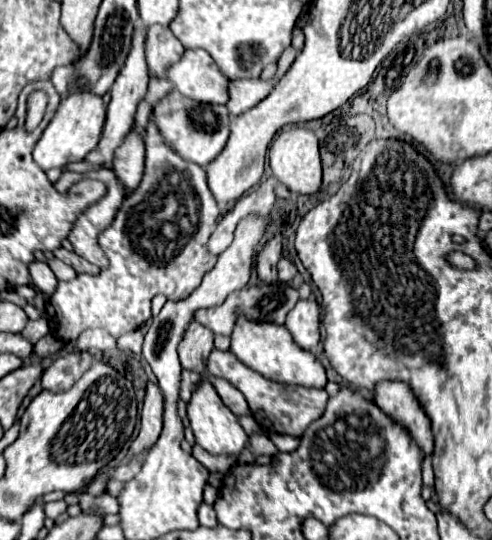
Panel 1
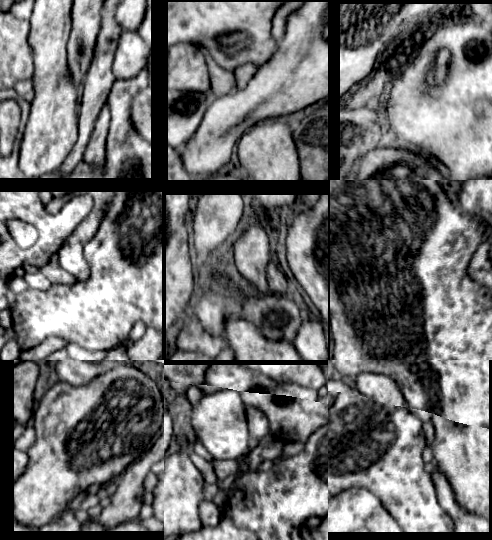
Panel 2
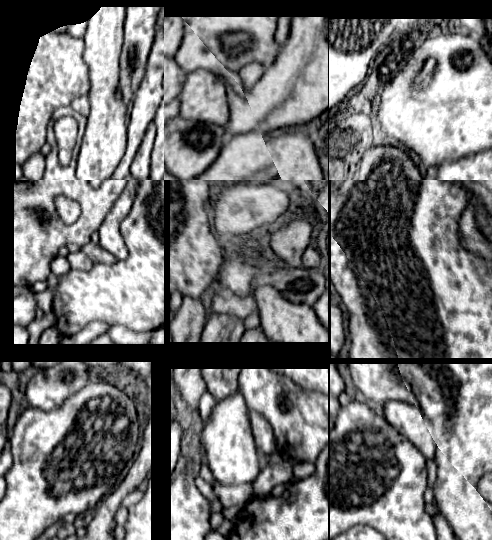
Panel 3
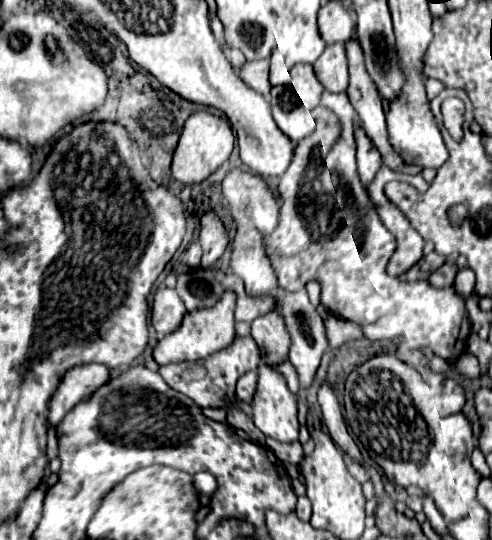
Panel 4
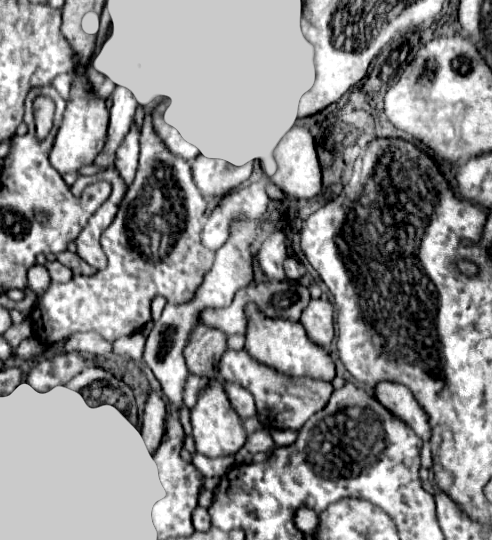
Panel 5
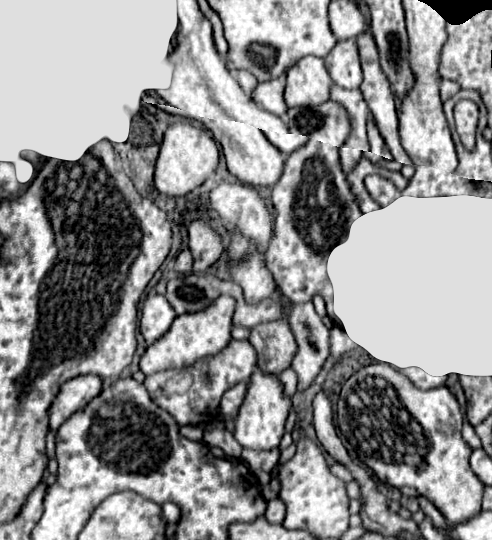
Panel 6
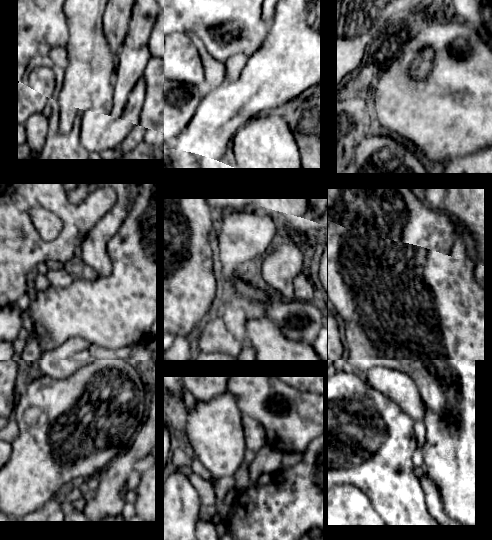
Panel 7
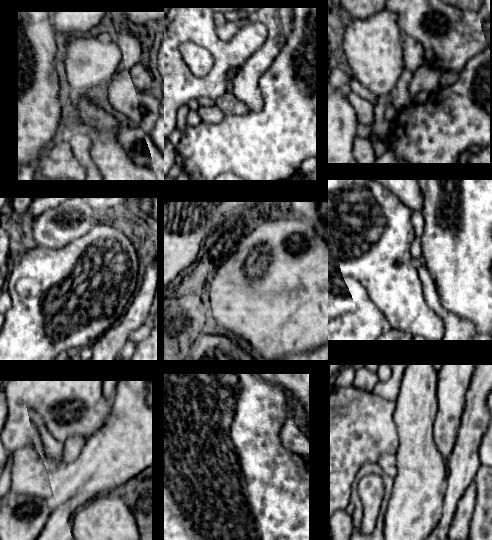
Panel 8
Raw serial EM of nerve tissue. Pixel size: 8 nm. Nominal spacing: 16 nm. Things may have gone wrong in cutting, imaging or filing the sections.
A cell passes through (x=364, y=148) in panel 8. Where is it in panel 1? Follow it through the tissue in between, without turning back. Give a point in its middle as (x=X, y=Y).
(x=208, y=518)

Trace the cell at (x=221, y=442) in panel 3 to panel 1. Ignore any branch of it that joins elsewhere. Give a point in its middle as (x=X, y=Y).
(x=215, y=427)

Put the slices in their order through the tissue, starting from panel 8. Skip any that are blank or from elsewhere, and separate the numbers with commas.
8, 7, 2, 3, 6, 4, 5, 1

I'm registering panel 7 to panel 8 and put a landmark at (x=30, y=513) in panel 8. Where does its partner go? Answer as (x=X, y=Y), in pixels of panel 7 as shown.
(x=181, y=98)

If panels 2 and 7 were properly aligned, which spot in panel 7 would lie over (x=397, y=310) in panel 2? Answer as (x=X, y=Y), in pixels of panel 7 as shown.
(x=413, y=320)

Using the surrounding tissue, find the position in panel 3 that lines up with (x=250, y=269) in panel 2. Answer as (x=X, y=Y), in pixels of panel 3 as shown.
(x=285, y=249)

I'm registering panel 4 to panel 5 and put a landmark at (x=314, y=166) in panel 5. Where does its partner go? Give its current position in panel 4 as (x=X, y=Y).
(x=180, y=150)

